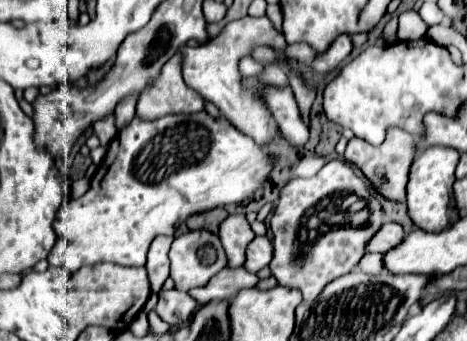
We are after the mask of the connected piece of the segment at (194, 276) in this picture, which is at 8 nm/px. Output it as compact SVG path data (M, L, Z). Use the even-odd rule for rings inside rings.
M198 230L198 232L188 232L188 234L174 238L172 248L170 248L170 262L172 262L170 278L174 280L174 288L188 292L192 288L208 284L208 280L216 272L226 268L226 254L224 254L222 244L216 234L210 234L206 230Z

